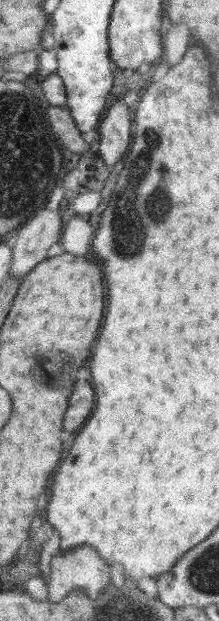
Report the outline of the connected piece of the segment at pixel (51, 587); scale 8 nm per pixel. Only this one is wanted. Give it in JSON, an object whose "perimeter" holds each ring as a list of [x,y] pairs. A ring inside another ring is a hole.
{"perimeter":[[[81,544],[69,551],[57,552],[52,555],[50,563],[50,572],[47,578],[47,591],[49,591],[49,599],[51,601],[59,601],[63,599],[71,589],[85,589],[89,599],[97,599],[99,593],[109,587],[109,585],[117,585],[119,589],[123,589],[125,583],[125,575],[123,569],[119,565],[109,565],[105,559],[99,557],[99,553],[90,545]],[[113,581],[113,583],[111,583]]]}

